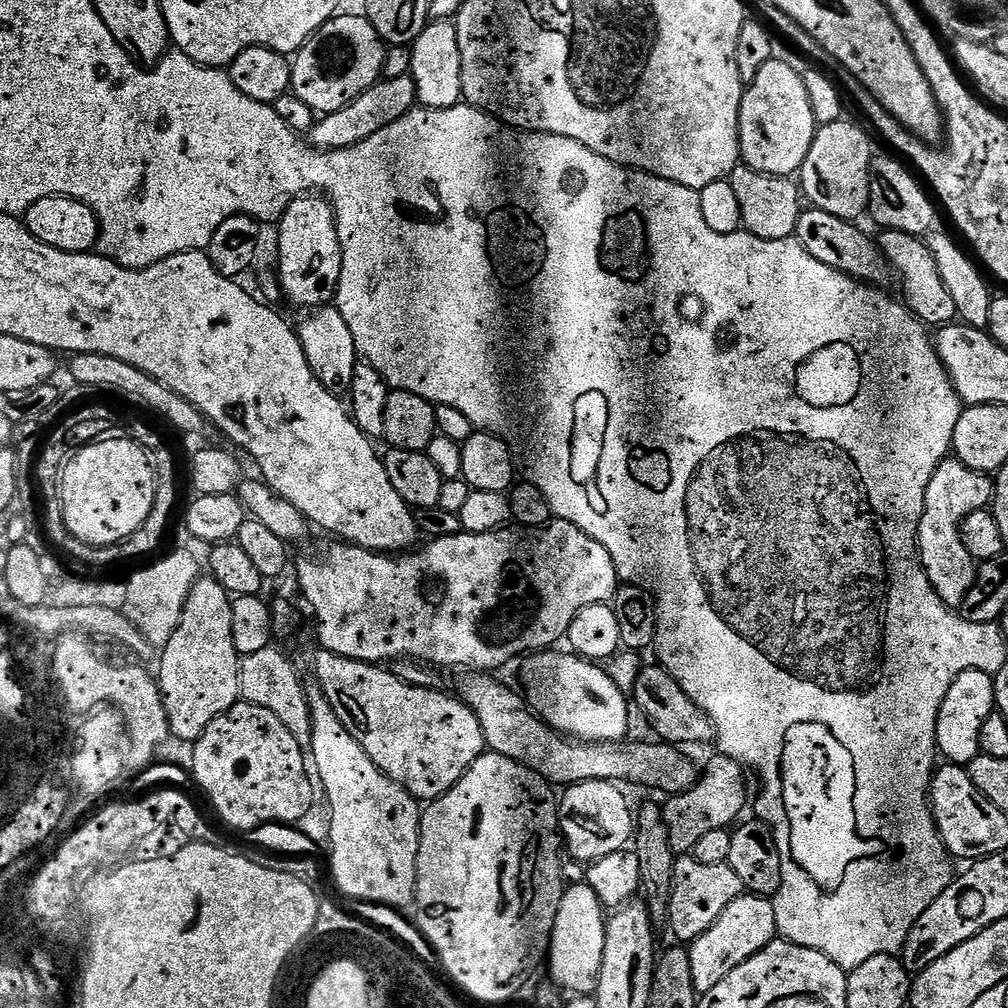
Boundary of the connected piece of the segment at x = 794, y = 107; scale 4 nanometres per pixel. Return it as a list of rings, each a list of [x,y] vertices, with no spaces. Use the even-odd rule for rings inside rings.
[[[773,58],[745,87],[739,107],[741,161],[745,167],[767,176],[791,177],[806,160],[817,127],[807,81],[788,63]]]

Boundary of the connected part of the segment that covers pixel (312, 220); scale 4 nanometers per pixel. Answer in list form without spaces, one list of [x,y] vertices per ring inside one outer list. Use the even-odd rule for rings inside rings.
[[[305,194],[288,202],[288,209],[278,221],[280,228],[280,276],[278,283],[283,299],[296,308],[315,310],[331,305],[336,298],[336,287],[342,276],[342,246],[338,242],[336,210],[320,194]]]

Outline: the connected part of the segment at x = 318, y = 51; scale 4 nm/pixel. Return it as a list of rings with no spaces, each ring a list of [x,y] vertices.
[[[337,14],[320,27],[295,53],[292,60],[291,91],[317,114],[337,112],[358,98],[384,71],[386,45],[367,15]]]

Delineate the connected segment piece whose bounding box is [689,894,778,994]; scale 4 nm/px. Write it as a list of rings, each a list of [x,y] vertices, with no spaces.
[[[745,894],[734,898],[730,906],[726,906],[726,911],[722,913],[722,918],[706,930],[697,940],[690,944],[690,974],[694,977],[694,986],[697,993],[703,994],[714,990],[726,974],[738,970],[742,962],[754,958],[765,946],[777,939],[776,919],[774,918],[774,906],[772,900],[767,896],[753,896]]]

